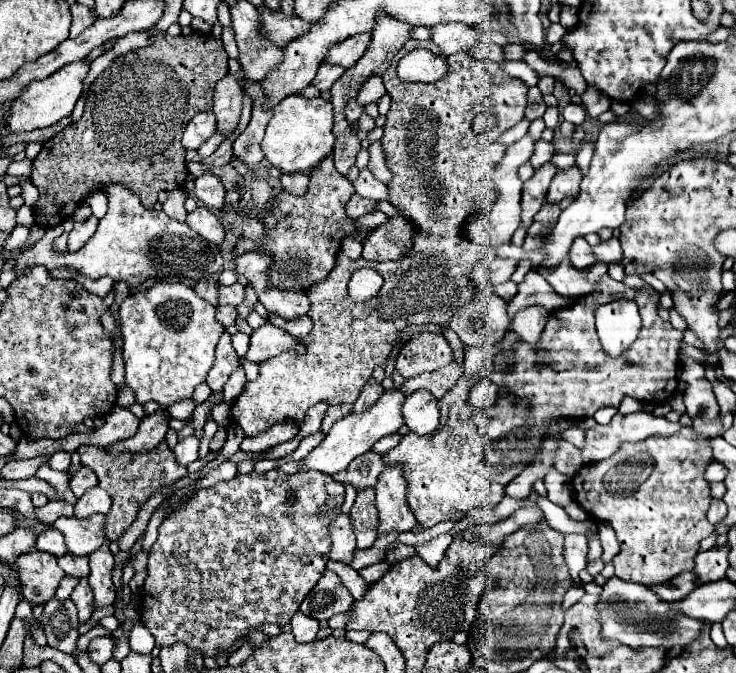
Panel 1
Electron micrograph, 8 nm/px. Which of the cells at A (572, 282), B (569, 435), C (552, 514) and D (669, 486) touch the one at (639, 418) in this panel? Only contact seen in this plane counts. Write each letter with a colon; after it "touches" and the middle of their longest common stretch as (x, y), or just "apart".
A: apart
B: touches (584, 440)
C: apart
D: touches (632, 442)

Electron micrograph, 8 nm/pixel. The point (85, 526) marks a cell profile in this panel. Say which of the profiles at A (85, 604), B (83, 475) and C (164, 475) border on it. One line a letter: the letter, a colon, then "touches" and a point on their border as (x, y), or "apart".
A: apart
B: apart
C: touches (104, 527)

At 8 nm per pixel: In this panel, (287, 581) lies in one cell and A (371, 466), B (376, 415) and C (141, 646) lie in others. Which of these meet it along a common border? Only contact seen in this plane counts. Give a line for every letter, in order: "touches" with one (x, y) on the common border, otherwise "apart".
A: touches (335, 479)
B: touches (316, 470)
C: touches (148, 631)

